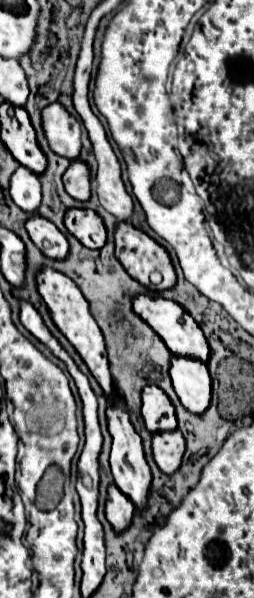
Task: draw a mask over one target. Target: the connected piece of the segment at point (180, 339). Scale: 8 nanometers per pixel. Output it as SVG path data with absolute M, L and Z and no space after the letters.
M142 293L132 299L132 309L140 319L144 319L152 327L152 331L166 343L166 347L174 355L192 355L192 359L200 359L204 363L208 361L210 351L208 351L208 343L204 339L204 333L200 331L198 323L192 319L192 315L188 315L188 311L184 311L178 303Z

